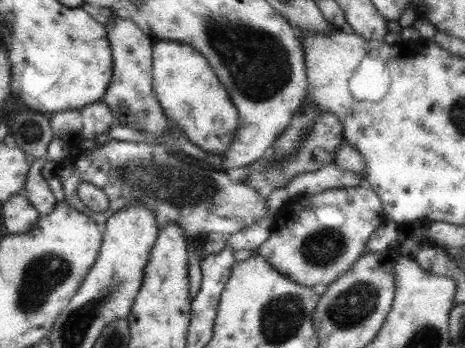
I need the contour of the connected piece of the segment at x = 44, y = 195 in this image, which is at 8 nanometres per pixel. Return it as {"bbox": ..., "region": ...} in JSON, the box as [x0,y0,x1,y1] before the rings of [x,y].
{"bbox":[25,157,57,216],"region":[[[47,157],[31,159],[31,166],[25,179],[25,195],[40,216],[50,214],[56,208],[57,203],[46,182],[48,178],[43,173],[46,163],[51,163]]]}

